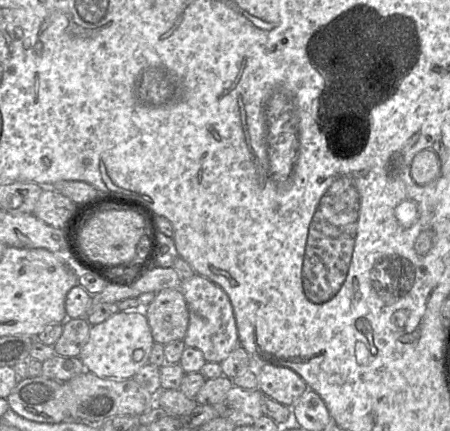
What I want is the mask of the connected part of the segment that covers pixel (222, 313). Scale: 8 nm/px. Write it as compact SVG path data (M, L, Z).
M197 274L182 280L179 289L186 300L189 312L184 344L186 347L200 350L206 362L220 364L239 345L236 319L228 295L218 285Z

